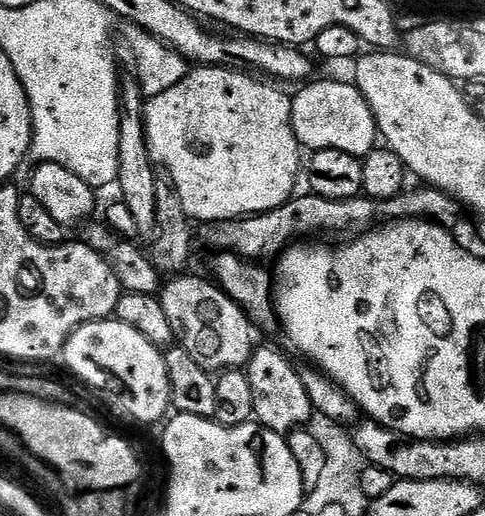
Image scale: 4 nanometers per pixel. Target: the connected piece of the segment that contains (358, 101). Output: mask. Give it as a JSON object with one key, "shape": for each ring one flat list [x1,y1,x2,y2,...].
{"shape":[[315,81,305,84,301,88,305,89,292,97,292,130,294,135,305,150,333,149,334,151,346,151,346,155,354,155,363,159,378,145,376,120,366,103,366,99,360,94,355,84,348,82,347,85,344,81]]}

